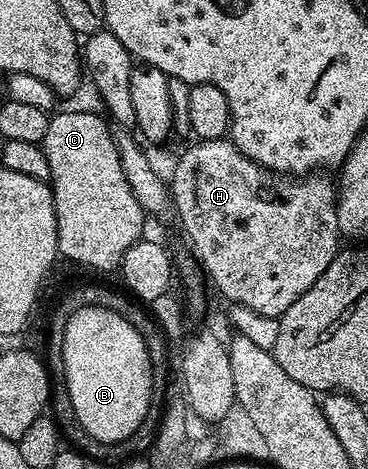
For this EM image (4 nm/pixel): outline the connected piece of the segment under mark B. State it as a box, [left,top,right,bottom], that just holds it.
[63,306,151,443]

